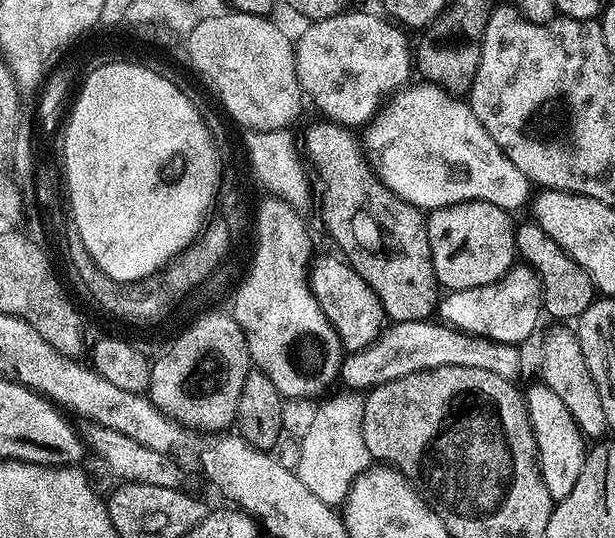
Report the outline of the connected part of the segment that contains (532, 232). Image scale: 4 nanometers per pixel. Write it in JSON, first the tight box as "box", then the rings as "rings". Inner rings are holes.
{"box":[515,222,595,320],"rings":[[[520,222],[516,226],[515,250],[522,258],[524,255],[527,258],[524,260],[539,274],[543,286],[543,311],[551,314],[552,320],[578,320],[585,309],[589,309],[589,305],[595,302],[595,282],[589,277],[589,273],[585,273],[585,269],[581,269],[581,265],[577,265],[577,261],[573,261],[573,257],[567,255],[565,249],[561,249],[561,245],[557,245],[557,241],[553,241],[553,237],[549,237],[549,233],[545,233],[545,229],[541,229],[538,223]]]}

